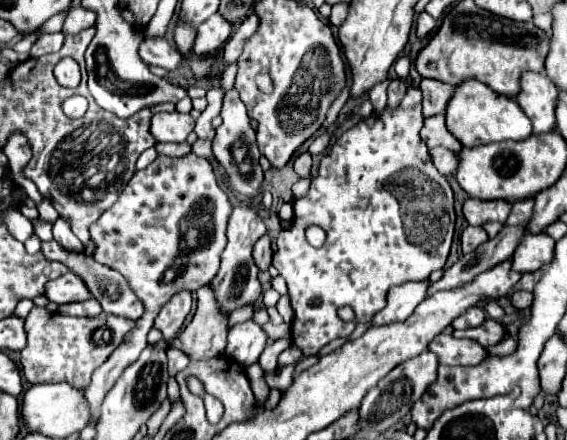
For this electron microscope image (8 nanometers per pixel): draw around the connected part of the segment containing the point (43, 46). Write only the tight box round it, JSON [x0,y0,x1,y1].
[30,32,64,58]

